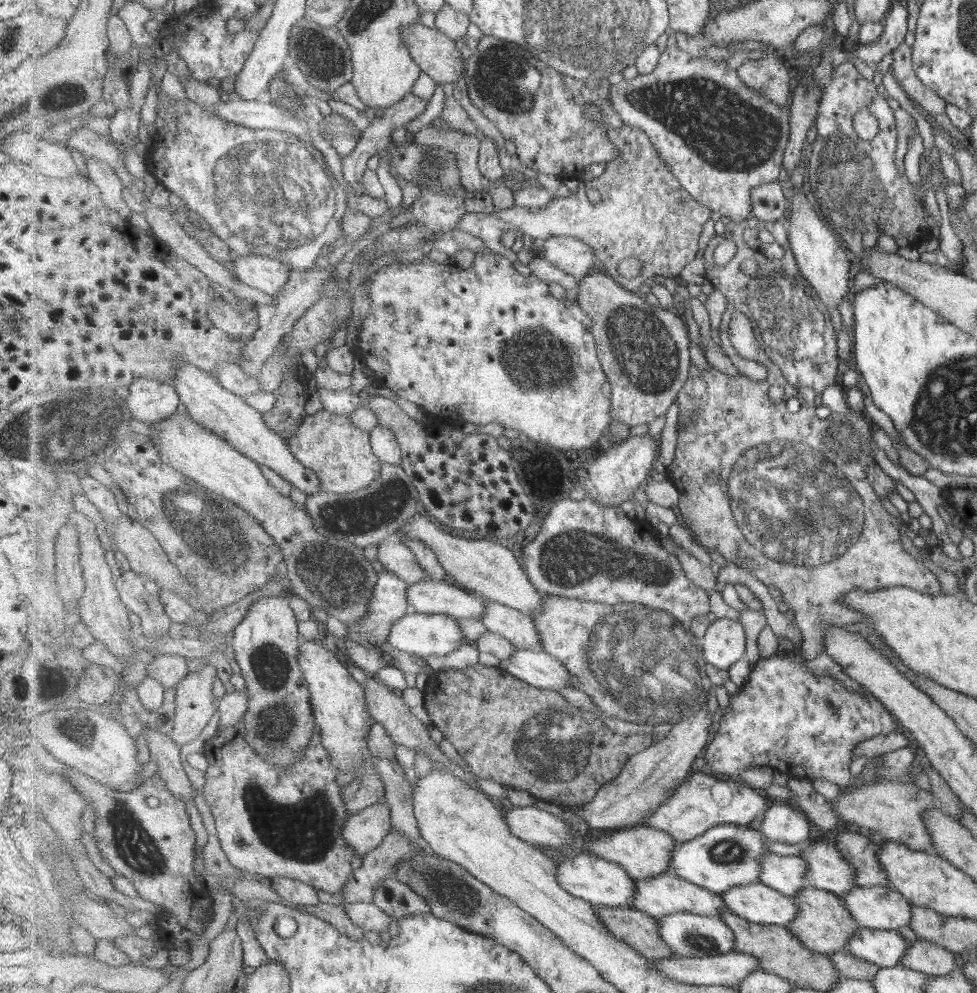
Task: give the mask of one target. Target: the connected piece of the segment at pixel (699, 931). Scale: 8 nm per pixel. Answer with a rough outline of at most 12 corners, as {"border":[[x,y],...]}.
{"border":[[680,912],[659,918],[679,957],[734,950],[736,933],[720,916]]}

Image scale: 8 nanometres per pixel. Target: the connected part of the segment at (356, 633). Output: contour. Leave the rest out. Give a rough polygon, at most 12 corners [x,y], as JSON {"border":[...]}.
{"border":[[381,571],[368,616],[348,641],[375,651],[412,611],[409,586]]}

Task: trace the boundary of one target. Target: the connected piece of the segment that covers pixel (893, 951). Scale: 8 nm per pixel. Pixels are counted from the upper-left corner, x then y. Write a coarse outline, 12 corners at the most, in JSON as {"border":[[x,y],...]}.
{"border":[[860,927],[848,951],[879,968],[902,962],[910,943],[897,931]]}

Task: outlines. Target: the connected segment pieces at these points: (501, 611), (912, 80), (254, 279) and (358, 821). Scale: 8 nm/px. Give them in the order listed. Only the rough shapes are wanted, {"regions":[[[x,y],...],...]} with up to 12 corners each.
{"regions":[[[484,599],[481,622],[517,650],[543,651],[531,616]],[[911,46],[892,51],[893,77],[916,107],[944,112],[944,100],[911,68]],[[238,258],[239,278],[267,294],[289,283],[291,266],[278,258]],[[384,800],[349,816],[344,836],[363,859],[391,832]]]}

